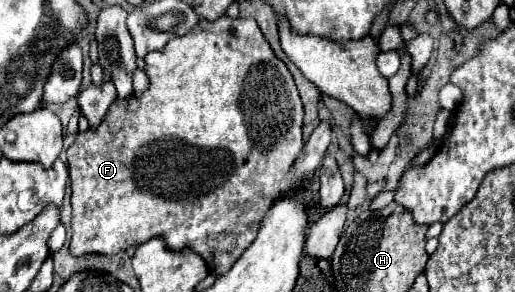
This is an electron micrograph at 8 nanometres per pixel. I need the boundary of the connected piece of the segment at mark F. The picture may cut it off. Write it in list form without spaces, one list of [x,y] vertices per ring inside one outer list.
[[[229,16],[217,18],[215,22],[199,22],[193,30],[189,30],[183,36],[171,38],[163,50],[151,52],[145,56],[145,74],[149,78],[149,88],[129,98],[115,98],[109,106],[109,112],[105,114],[103,122],[93,130],[87,128],[85,132],[79,132],[73,146],[67,150],[67,166],[69,166],[69,180],[71,180],[71,244],[69,252],[75,258],[87,256],[87,254],[99,254],[99,256],[113,256],[121,250],[127,250],[131,246],[139,246],[155,236],[161,236],[165,240],[167,250],[183,250],[189,248],[191,252],[199,254],[209,268],[209,274],[223,276],[235,260],[243,254],[243,250],[255,240],[259,222],[265,216],[265,212],[283,196],[299,190],[306,181],[313,180],[314,172],[310,172],[301,178],[289,180],[291,166],[295,164],[295,158],[299,158],[303,150],[303,104],[297,94],[295,82],[287,66],[273,54],[271,46],[267,46],[267,40],[263,34],[259,34],[259,26],[255,26],[253,18],[237,18],[231,20]]]

